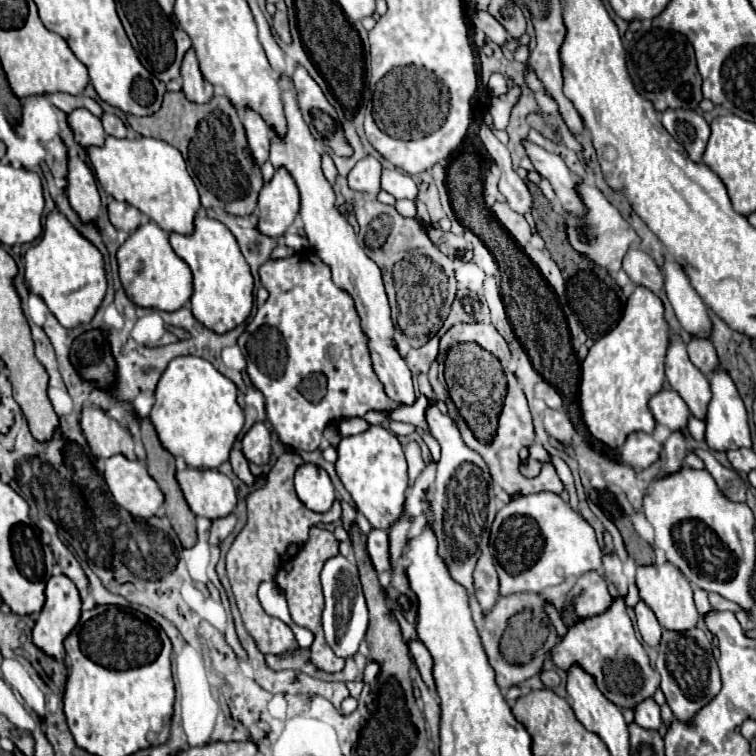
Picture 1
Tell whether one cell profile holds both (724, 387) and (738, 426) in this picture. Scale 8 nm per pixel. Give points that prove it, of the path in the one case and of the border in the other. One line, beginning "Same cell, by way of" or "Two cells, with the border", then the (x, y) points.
Same cell, by way of (729, 404)

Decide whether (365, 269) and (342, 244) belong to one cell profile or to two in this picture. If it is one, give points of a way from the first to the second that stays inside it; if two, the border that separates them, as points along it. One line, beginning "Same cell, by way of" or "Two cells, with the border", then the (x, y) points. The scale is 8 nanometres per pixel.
Same cell, by way of (353, 256)

